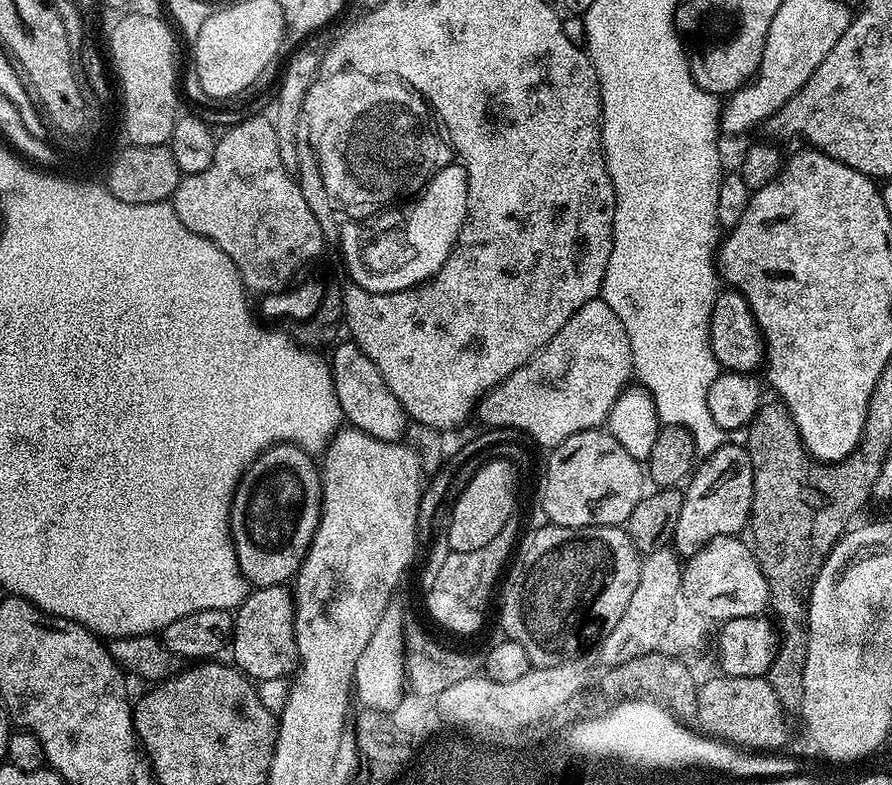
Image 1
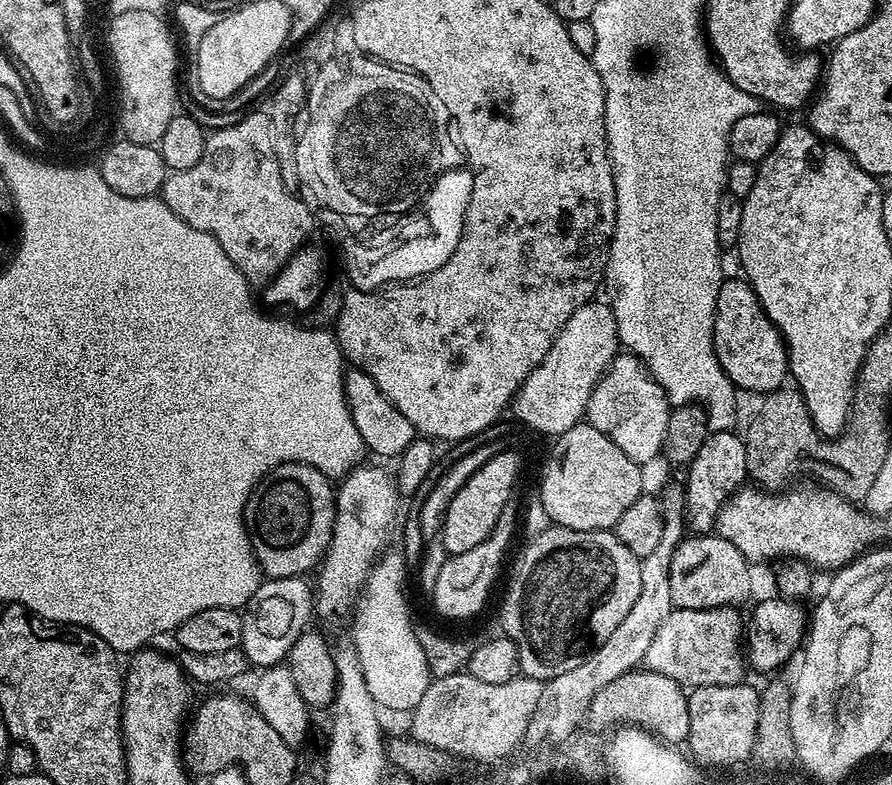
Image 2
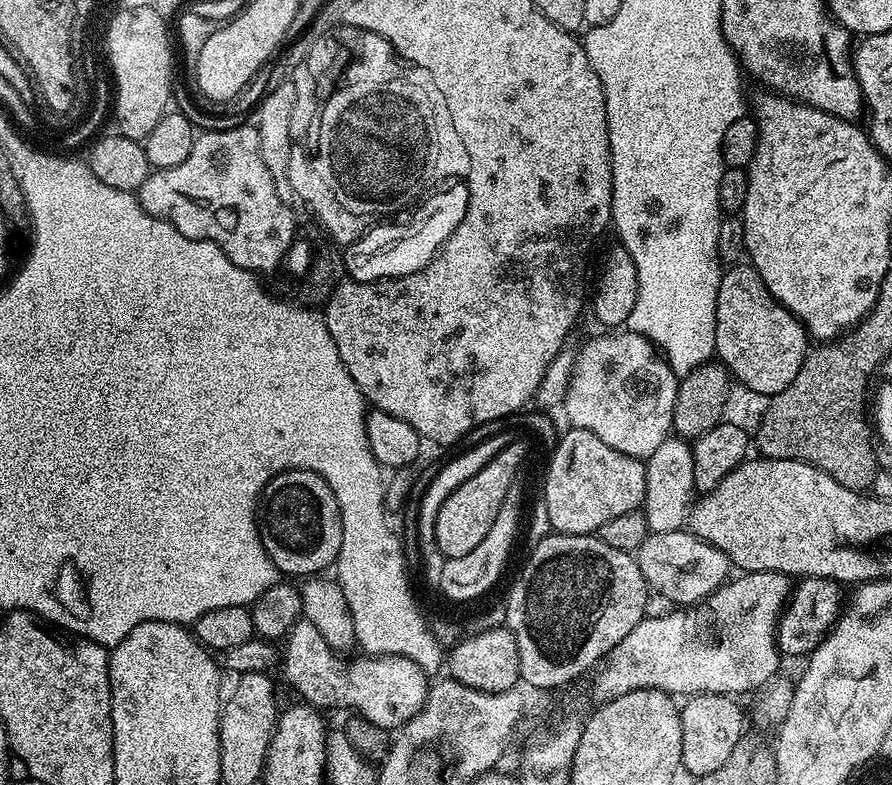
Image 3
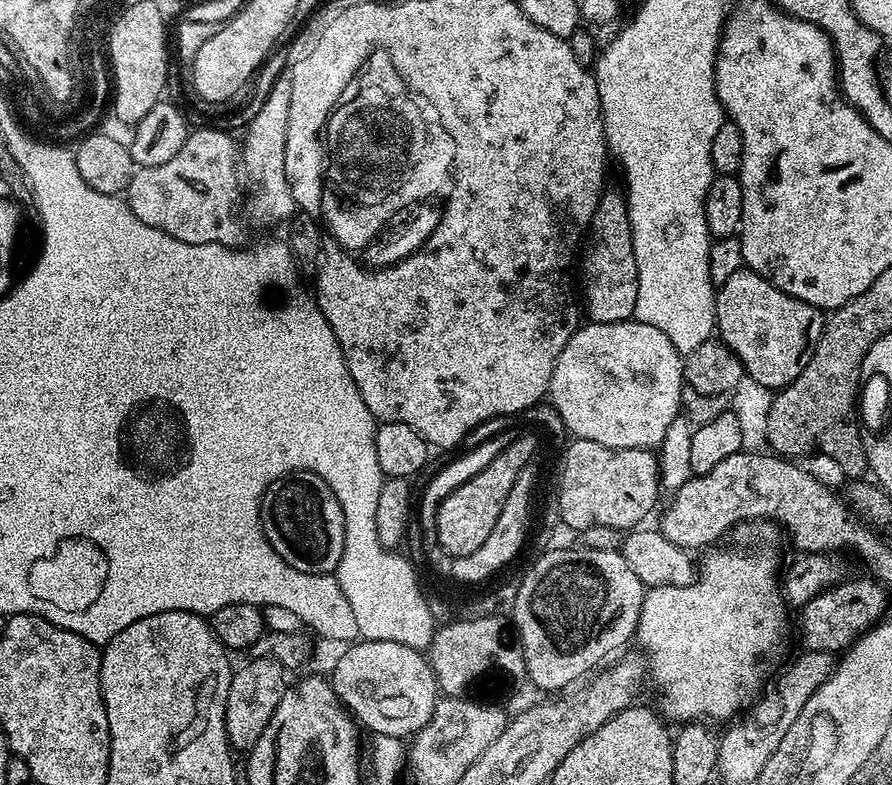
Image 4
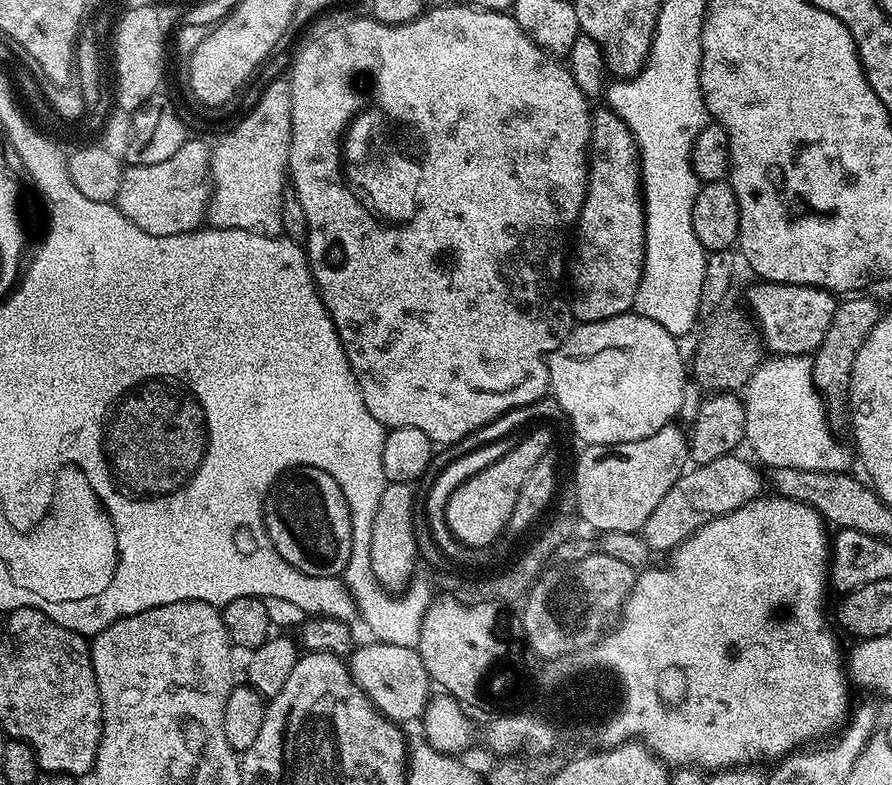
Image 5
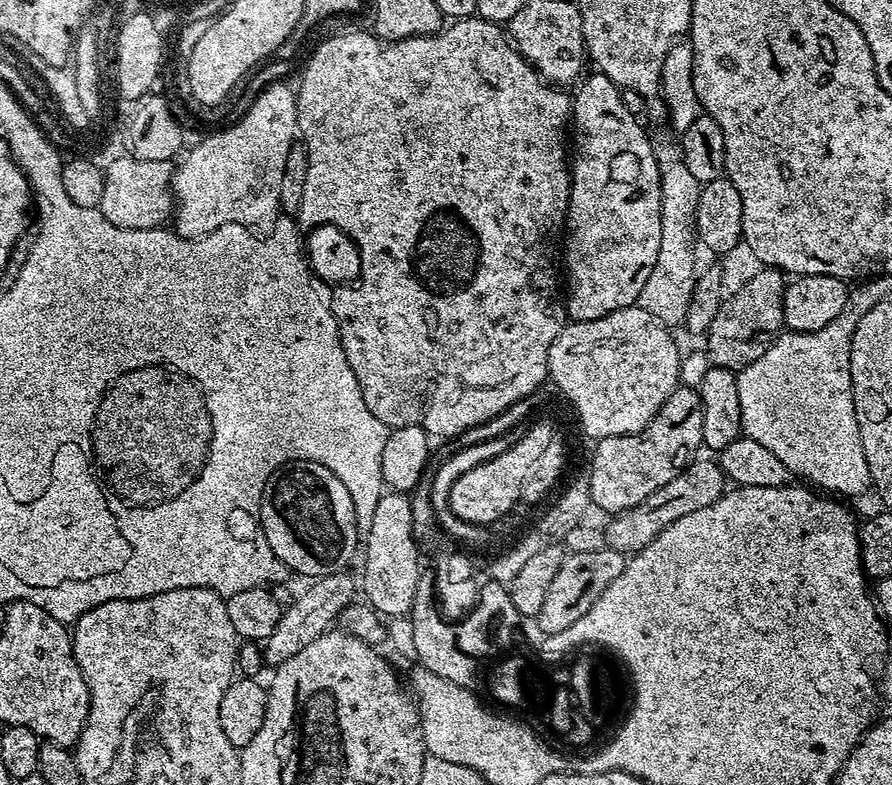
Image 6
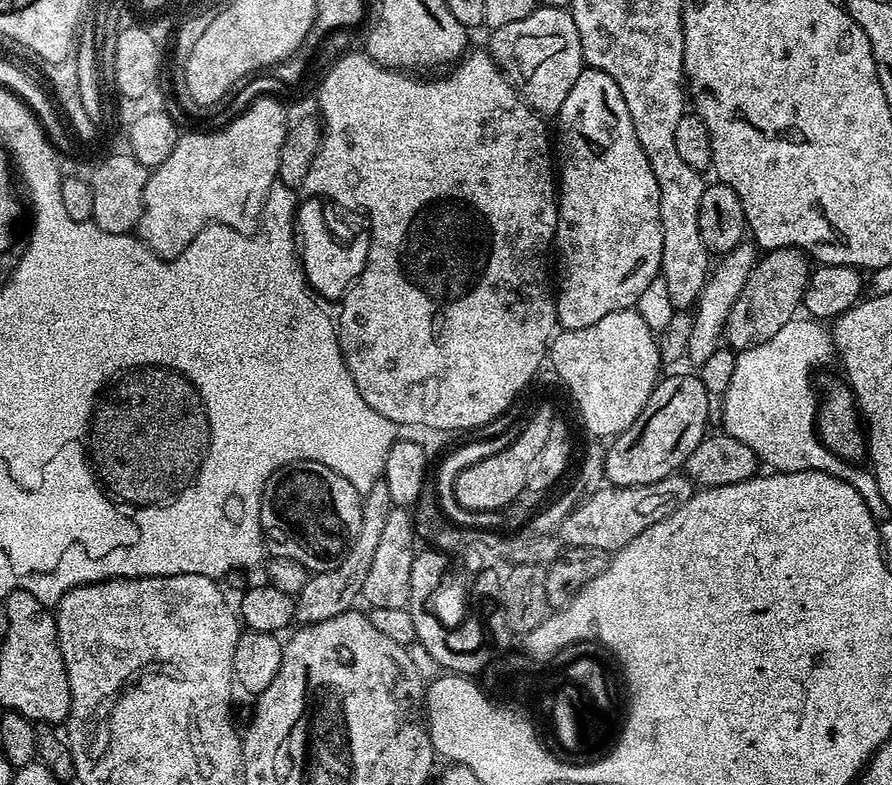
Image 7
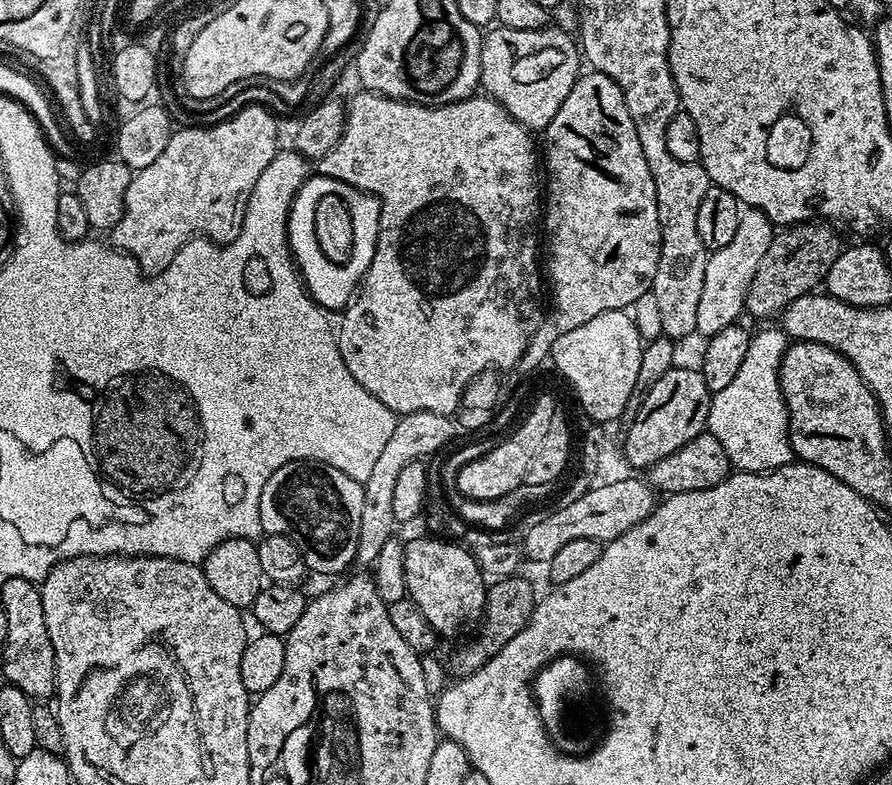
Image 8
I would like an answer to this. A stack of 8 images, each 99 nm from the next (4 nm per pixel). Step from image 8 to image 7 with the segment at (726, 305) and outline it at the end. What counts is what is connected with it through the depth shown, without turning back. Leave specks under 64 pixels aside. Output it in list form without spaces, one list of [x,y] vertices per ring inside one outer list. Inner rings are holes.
[[[742,242],[732,252],[725,253],[717,270],[709,275],[707,282],[700,292],[693,313],[690,332],[690,346],[688,347],[687,361],[693,363],[693,367],[699,368],[704,365],[707,358],[710,358],[716,348],[721,345],[725,322],[728,321],[730,309],[737,301],[742,287],[746,284],[750,270],[758,259],[758,252],[755,245],[750,242]]]

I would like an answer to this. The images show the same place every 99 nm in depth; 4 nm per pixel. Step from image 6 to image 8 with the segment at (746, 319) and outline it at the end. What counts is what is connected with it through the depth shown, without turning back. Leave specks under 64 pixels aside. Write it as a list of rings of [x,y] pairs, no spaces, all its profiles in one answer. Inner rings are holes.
[[[805,222],[781,227],[775,233],[770,248],[766,250],[766,254],[763,254],[758,264],[758,270],[754,273],[748,296],[745,298],[744,307],[748,316],[749,314],[757,316],[760,320],[766,319],[767,316],[779,317],[784,308],[790,306],[790,302],[794,302],[794,298],[802,298],[821,287],[824,275],[828,273],[830,266],[834,266],[834,258],[838,258],[838,254],[842,251],[840,236],[832,228],[835,227],[828,222]]]

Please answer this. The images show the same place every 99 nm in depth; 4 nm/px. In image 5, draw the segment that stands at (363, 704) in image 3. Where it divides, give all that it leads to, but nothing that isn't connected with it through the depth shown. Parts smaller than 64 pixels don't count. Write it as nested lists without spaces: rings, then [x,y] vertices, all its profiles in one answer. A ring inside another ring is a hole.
[[[379,642],[371,643],[370,645],[364,644],[358,648],[356,646],[349,653],[348,674],[351,681],[359,685],[362,693],[373,707],[393,723],[406,724],[406,722],[414,719],[417,721],[423,715],[424,708],[428,704],[432,692],[432,683],[428,677],[428,671],[422,665],[419,652],[413,648],[394,647]]]

